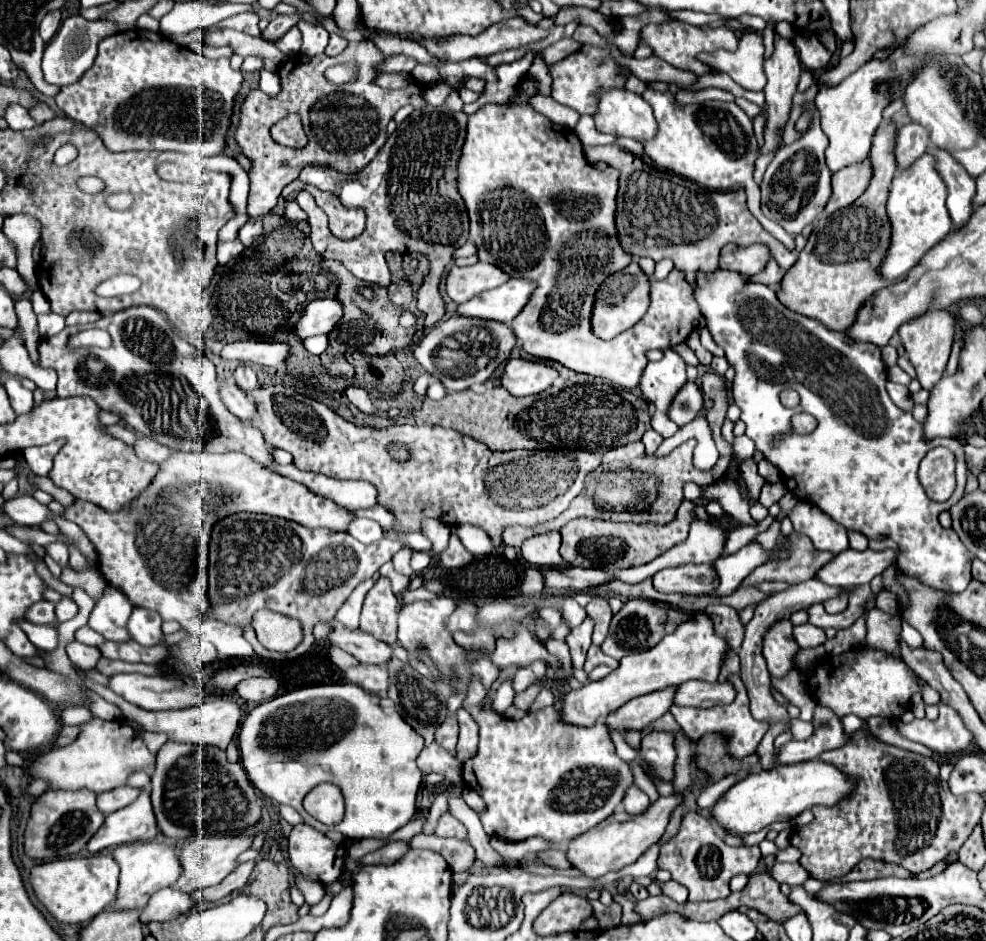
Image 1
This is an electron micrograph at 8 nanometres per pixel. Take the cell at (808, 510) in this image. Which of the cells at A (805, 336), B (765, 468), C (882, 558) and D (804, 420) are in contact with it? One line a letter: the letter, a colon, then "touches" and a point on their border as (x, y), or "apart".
A: touches (825, 513)
B: apart
C: touches (841, 551)
D: apart

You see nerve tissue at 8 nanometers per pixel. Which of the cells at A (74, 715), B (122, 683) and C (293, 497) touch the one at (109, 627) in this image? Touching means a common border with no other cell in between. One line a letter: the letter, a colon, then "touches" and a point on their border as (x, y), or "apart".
A: apart
B: apart
C: touches (123, 592)

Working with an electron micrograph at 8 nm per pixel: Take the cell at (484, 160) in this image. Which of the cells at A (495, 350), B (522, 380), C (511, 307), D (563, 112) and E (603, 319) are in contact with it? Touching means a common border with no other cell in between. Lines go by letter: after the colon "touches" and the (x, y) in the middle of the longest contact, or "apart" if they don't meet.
A: touches (514, 334)
B: touches (542, 361)
C: touches (528, 298)
D: touches (545, 115)
E: touches (625, 329)

